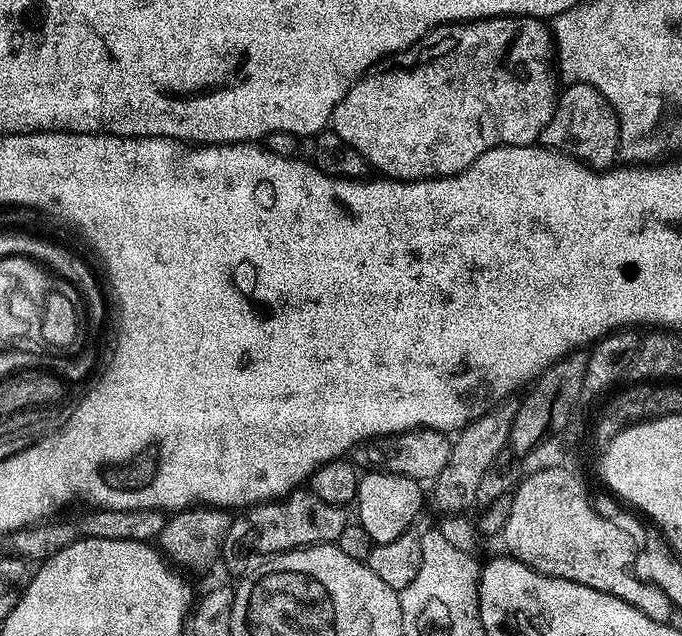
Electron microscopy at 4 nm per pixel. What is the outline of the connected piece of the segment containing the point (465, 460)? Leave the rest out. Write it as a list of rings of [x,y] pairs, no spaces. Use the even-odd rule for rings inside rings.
[[[497,406],[460,429],[452,442],[450,462],[446,462],[442,474],[438,474],[438,478],[430,484],[430,504],[440,514],[464,514],[469,511],[468,507],[476,504],[478,482],[482,482],[482,474],[486,474],[495,465],[492,463],[496,455],[508,448],[508,435],[515,413],[515,407]]]

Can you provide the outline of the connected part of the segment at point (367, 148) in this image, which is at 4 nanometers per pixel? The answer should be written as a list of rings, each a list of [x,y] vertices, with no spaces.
[[[489,16],[487,20],[470,20],[467,22],[453,22],[442,24],[439,28],[425,34],[421,40],[416,41],[403,52],[396,52],[386,56],[377,64],[369,68],[360,79],[350,86],[346,98],[338,102],[330,121],[331,131],[342,138],[368,163],[369,169],[376,168],[381,177],[389,180],[434,180],[437,176],[457,176],[466,170],[486,150],[501,148],[503,144],[522,146],[523,144],[536,144],[539,141],[546,122],[552,120],[558,99],[558,72],[554,67],[554,41],[551,27],[543,19],[534,16]]]

